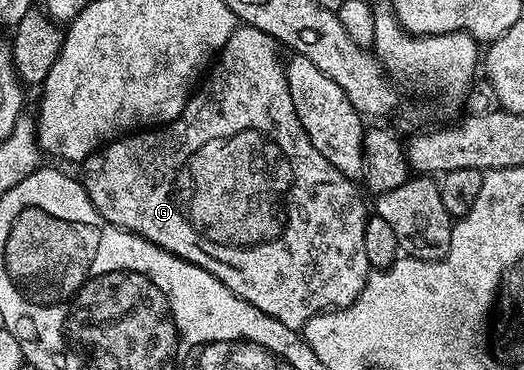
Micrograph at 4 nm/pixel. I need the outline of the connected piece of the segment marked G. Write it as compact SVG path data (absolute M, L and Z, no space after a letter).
M235 27L234 33L218 53L212 67L205 73L204 79L197 85L196 91L191 95L177 120L145 130L135 130L125 136L119 136L117 140L111 140L109 144L101 145L81 161L80 183L86 189L92 206L96 206L96 210L107 224L115 224L118 228L126 229L127 232L143 236L148 242L160 246L173 256L208 270L208 274L224 282L224 286L228 286L232 294L256 306L256 310L276 318L284 326L302 330L313 316L347 308L349 304L356 302L356 298L364 290L366 279L372 271L368 254L364 254L364 226L368 209L362 201L361 194L358 193L357 186L354 185L357 183L340 170L336 170L336 166L332 166L332 162L328 162L328 158L324 158L324 154L320 154L316 146L312 146L304 126L300 126L296 106L288 90L286 69L283 61L278 61L274 48L276 49L275 40L261 32L259 28Z

